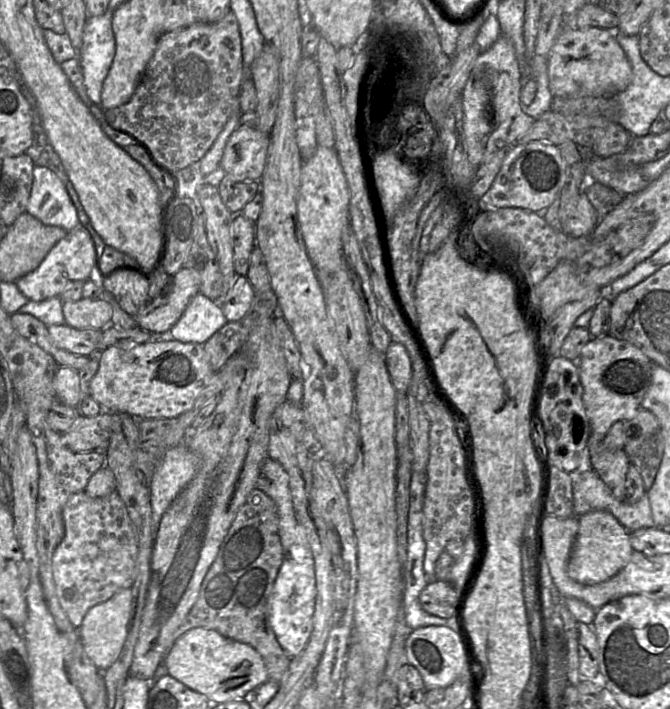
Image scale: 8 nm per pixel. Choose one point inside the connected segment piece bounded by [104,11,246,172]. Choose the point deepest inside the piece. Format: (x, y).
(190, 88)

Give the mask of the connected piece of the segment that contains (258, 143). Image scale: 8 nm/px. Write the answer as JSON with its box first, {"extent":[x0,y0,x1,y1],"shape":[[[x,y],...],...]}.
{"extent":[220,123,270,181],"shape":[[[240,123],[227,141],[220,168],[237,181],[259,181],[269,147],[270,135]]]}

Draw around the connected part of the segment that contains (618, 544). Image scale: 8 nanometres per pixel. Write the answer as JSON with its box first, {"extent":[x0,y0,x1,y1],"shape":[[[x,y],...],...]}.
{"extent":[567,511,634,585],"shape":[[[592,511],[578,519],[579,529],[568,560],[567,574],[581,584],[592,585],[607,581],[624,568],[634,552],[630,543],[630,533],[607,511]]]}

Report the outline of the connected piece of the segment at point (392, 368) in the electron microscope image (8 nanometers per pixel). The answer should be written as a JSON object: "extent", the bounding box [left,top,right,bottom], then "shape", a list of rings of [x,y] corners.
{"extent":[384,341,412,394],"shape":[[[392,341],[384,355],[391,381],[398,393],[406,394],[412,378],[411,361],[405,347]]]}

